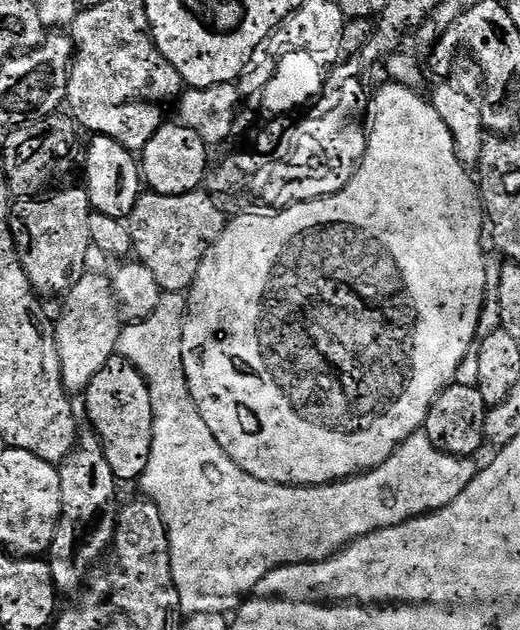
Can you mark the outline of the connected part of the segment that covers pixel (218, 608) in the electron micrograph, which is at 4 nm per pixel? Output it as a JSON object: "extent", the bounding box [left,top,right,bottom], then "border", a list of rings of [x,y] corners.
{"extent":[117,292,480,614],"border":[[[164,292],[163,298],[157,303],[157,311],[153,315],[149,315],[144,321],[132,321],[120,328],[119,347],[117,350],[118,356],[133,363],[141,371],[141,375],[149,387],[149,399],[153,403],[153,447],[149,451],[149,463],[143,472],[141,486],[143,485],[144,495],[151,500],[148,502],[161,511],[161,519],[167,525],[169,555],[171,556],[171,566],[173,567],[173,583],[177,587],[177,595],[181,599],[180,614],[230,614],[232,611],[238,610],[245,598],[255,592],[257,583],[261,583],[261,579],[265,579],[265,575],[272,573],[276,567],[281,565],[300,565],[310,561],[324,561],[332,557],[334,553],[339,553],[346,545],[353,544],[359,537],[364,537],[378,529],[400,525],[414,517],[437,511],[441,507],[453,503],[453,499],[457,499],[457,495],[461,495],[461,491],[465,491],[465,487],[469,487],[469,483],[473,483],[473,479],[479,474],[480,466],[478,464],[474,465],[476,462],[472,458],[454,457],[448,453],[441,452],[437,447],[433,447],[433,443],[427,438],[426,432],[420,431],[409,435],[405,439],[405,443],[401,443],[397,447],[397,451],[393,451],[393,455],[389,455],[389,459],[385,459],[385,463],[381,463],[377,468],[369,469],[366,473],[356,473],[354,477],[346,477],[344,481],[333,481],[329,485],[274,485],[249,475],[221,447],[221,443],[217,443],[213,431],[209,431],[205,419],[201,419],[201,411],[197,411],[197,403],[193,403],[193,395],[189,391],[189,383],[185,379],[185,363],[183,362],[183,318],[186,315],[186,296],[183,293]]]}

